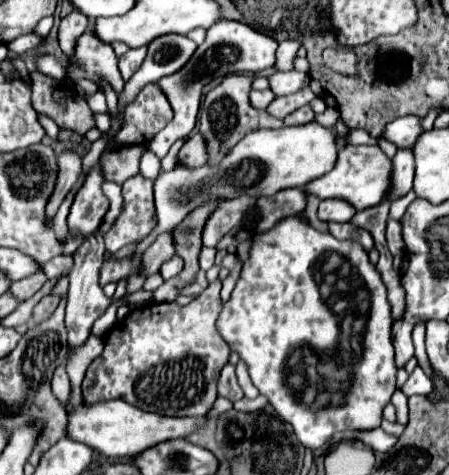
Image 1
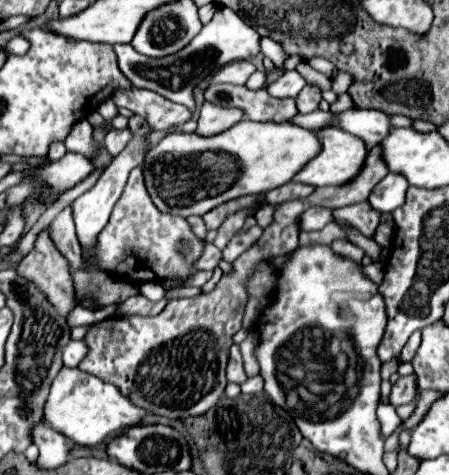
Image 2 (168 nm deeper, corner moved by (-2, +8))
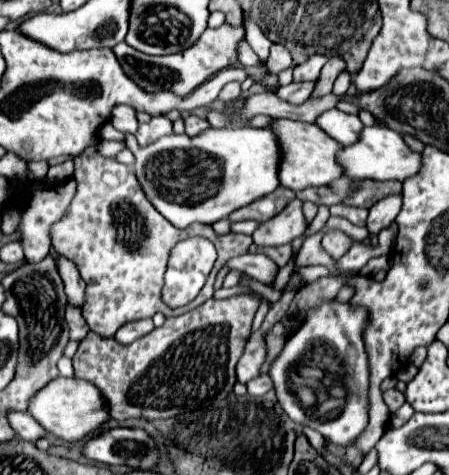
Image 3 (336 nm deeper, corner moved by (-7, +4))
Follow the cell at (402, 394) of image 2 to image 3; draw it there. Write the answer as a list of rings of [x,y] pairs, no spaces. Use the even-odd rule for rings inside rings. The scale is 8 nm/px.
[[[392,388],[392,390],[386,390],[384,394],[382,394],[382,398],[384,398],[384,402],[386,402],[386,406],[390,408],[390,412],[396,412],[404,402],[406,402],[406,398],[404,398],[404,394],[402,392],[398,392],[396,388]]]

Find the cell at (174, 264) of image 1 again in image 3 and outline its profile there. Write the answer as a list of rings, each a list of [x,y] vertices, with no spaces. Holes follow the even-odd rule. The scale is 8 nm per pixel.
[[[244,254],[244,256],[232,258],[228,262],[228,266],[246,272],[250,278],[254,278],[254,280],[270,286],[270,288],[274,284],[276,274],[278,274],[278,266],[264,254]]]

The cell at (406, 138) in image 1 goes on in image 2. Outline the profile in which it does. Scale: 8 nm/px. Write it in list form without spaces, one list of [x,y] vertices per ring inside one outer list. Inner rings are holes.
[[[357,108],[337,114],[335,124],[345,132],[363,138],[367,148],[379,144],[379,140],[383,140],[383,136],[387,136],[387,132],[393,128],[389,114],[379,110],[357,110]]]

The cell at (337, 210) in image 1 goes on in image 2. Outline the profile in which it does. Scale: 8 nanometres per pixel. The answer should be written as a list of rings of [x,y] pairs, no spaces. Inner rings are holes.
[[[307,208],[301,216],[301,230],[311,232],[311,230],[321,230],[325,224],[333,222],[333,210],[331,208]]]

